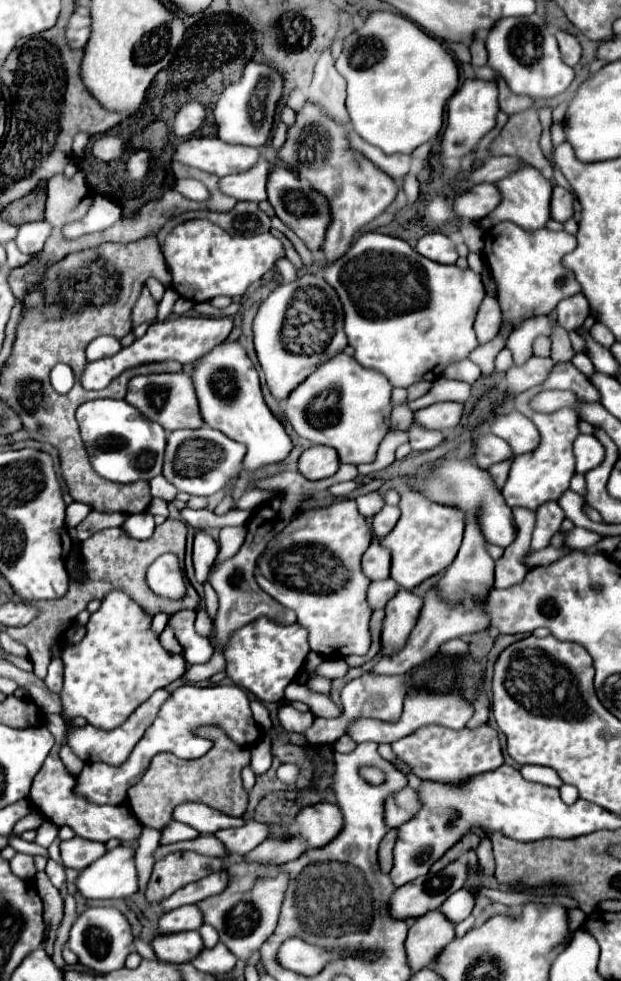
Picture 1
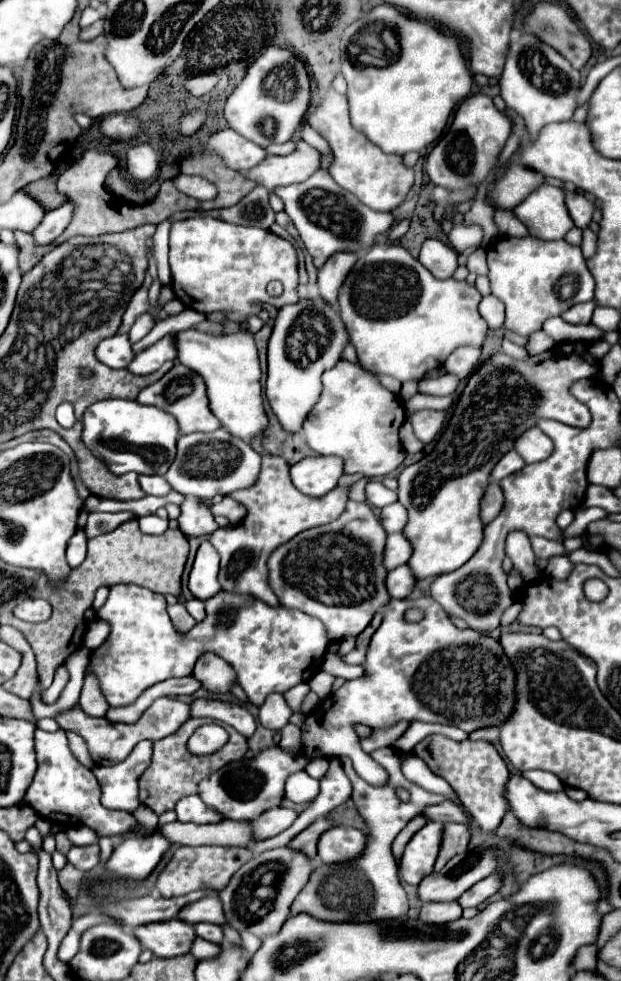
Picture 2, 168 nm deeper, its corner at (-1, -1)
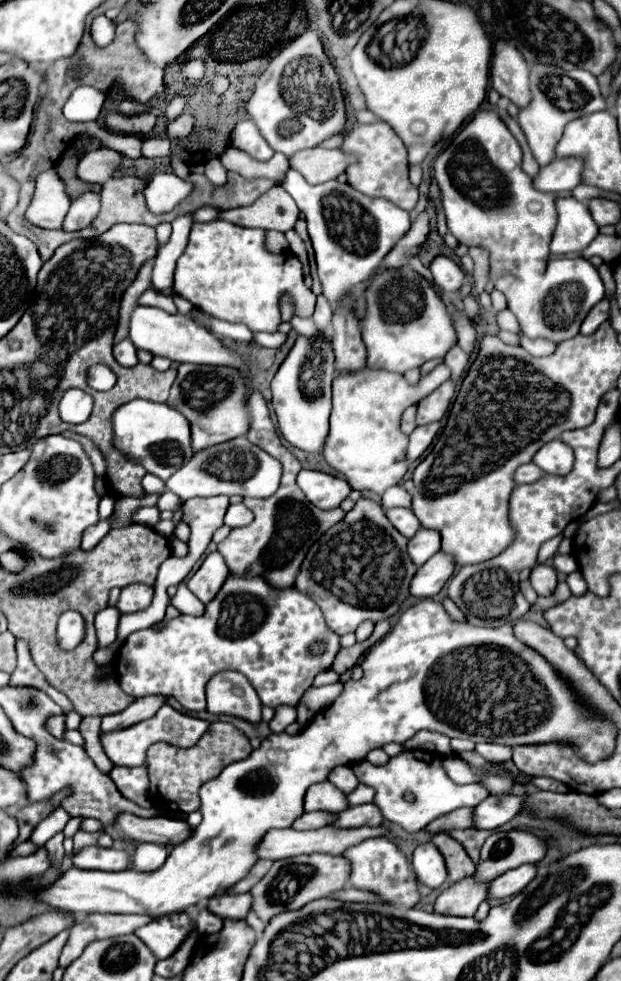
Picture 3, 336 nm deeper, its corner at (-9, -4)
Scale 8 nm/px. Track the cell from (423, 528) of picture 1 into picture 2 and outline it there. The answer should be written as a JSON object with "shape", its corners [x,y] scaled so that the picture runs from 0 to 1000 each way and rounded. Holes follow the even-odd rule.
{"shape":[[[899,349],[882,359],[870,363],[847,363],[841,367],[799,359],[754,383],[754,389],[738,404],[699,459],[663,475],[654,475],[641,485],[641,510],[654,516],[660,526],[651,544],[667,557],[657,577],[667,581],[673,591],[686,587],[709,587],[712,583],[702,581],[738,581],[767,565],[779,548],[779,534],[773,530],[773,510],[779,506],[779,497],[789,493],[789,481],[799,475],[799,469],[828,457],[831,444],[844,442],[847,436],[863,434],[870,426],[899,428],[928,436],[944,436],[950,432],[950,418],[918,402],[918,393],[928,387],[960,383],[963,377],[966,369],[947,359],[944,349]]]}

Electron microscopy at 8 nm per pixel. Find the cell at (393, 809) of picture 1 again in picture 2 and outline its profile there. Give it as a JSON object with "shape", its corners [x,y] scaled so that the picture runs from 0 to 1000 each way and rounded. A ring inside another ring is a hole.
{"shape":[[[718,815],[712,820],[702,820],[702,822],[689,822],[683,826],[683,832],[689,832],[692,836],[702,836],[702,838],[747,838],[750,840],[750,830],[747,830],[747,822],[744,820],[734,820],[728,815]]]}

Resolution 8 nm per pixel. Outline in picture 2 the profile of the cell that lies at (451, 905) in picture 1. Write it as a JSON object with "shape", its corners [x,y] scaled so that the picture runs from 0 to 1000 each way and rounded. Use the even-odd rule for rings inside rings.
{"shape":[[[799,889],[799,891],[786,893],[786,895],[779,895],[779,897],[773,897],[773,899],[763,901],[760,905],[754,905],[754,907],[738,915],[738,919],[741,919],[744,926],[770,924],[770,922],[776,922],[779,917],[786,917],[789,913],[795,913],[795,911],[805,907],[805,903],[808,903],[808,891]]]}

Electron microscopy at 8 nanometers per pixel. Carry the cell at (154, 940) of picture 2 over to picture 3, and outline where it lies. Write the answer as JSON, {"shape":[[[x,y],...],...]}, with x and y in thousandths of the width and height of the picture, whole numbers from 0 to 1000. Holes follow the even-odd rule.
{"shape":[[[277,931],[219,947],[219,953],[254,978],[267,978],[287,969],[296,955],[303,955],[312,945],[316,941],[300,931]]]}

